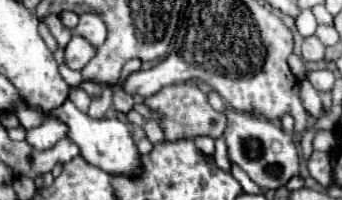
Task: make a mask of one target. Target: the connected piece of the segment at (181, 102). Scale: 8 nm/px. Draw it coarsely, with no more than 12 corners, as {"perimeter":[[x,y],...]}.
{"perimeter":[[192,85],[144,99],[168,141],[222,137],[220,113],[196,113]]}

